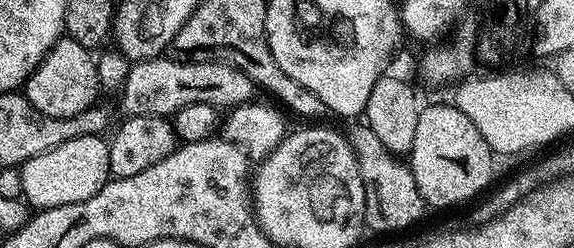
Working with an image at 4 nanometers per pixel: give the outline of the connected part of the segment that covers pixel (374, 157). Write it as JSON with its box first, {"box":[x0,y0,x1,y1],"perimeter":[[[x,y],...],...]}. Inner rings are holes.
{"box":[344,122,428,232],"perimeter":[[[365,122],[351,124],[354,125],[345,129],[344,135],[358,159],[362,184],[366,188],[365,227],[374,232],[402,232],[412,227],[421,218],[422,211],[427,211],[428,205],[422,201],[420,190],[416,190],[416,178],[412,178],[409,163],[387,151]]]}

